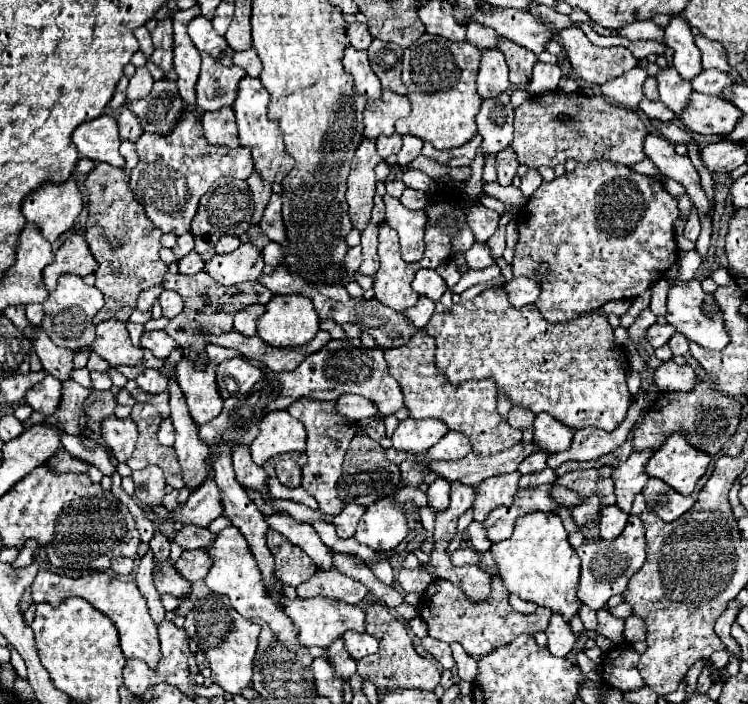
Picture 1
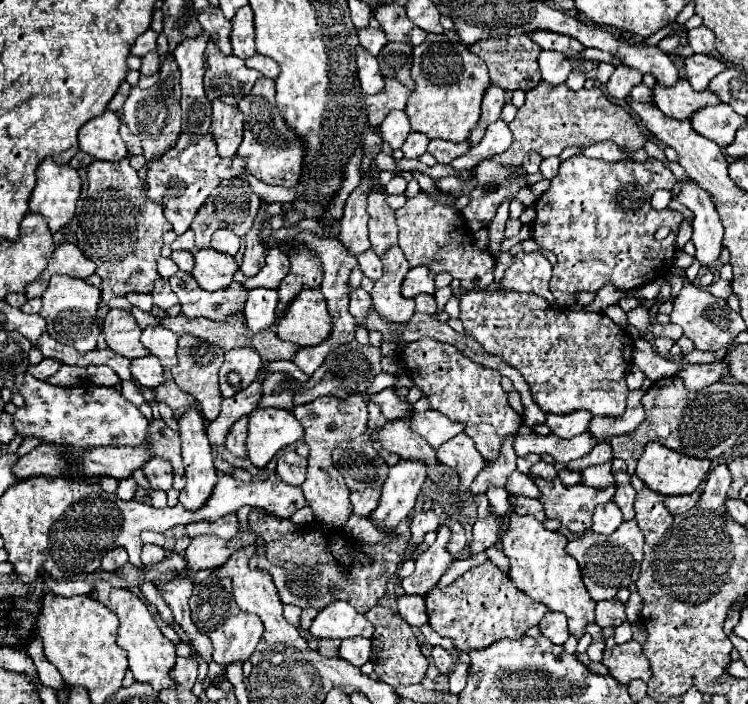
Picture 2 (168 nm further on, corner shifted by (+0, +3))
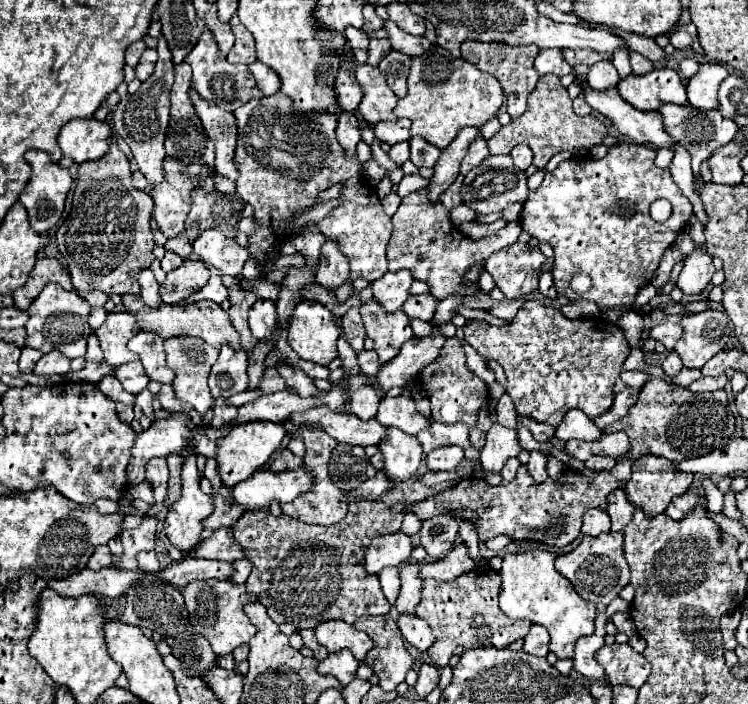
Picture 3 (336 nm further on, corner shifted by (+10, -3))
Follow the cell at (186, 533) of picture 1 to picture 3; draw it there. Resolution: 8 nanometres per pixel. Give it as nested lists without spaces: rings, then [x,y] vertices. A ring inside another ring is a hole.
[[[216,494],[214,502],[216,502],[214,514],[204,520],[204,528],[208,528],[208,530],[218,530],[220,526],[232,526],[240,518],[240,514],[244,514],[244,510],[246,510],[246,508],[240,508],[238,504],[234,504],[234,500],[226,502],[218,494]]]

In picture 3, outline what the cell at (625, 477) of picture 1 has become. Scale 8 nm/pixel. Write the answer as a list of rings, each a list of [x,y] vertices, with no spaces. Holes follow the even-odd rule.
[[[616,490],[616,492],[612,492],[612,496],[608,496],[606,512],[612,518],[612,530],[618,532],[632,520],[634,506],[628,502],[628,498],[626,498],[626,494],[622,490]]]

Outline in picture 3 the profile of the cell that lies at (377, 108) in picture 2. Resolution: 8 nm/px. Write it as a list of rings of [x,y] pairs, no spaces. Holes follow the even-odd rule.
[[[362,64],[356,68],[356,80],[360,82],[360,88],[364,92],[362,102],[358,106],[360,116],[368,124],[396,120],[394,106],[396,106],[398,98],[388,88],[384,74],[370,64]]]

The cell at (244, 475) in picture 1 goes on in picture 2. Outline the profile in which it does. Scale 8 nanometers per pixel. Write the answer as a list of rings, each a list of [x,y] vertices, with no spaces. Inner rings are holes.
[[[242,416],[232,428],[226,438],[226,448],[238,458],[246,458],[246,426],[248,426],[248,416]]]

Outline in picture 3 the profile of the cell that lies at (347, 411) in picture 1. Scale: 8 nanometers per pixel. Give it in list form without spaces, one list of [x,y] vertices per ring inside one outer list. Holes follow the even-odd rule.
[[[410,396],[384,398],[380,402],[380,410],[376,420],[384,426],[396,426],[406,434],[418,434],[428,428],[428,418],[416,410],[416,404]]]

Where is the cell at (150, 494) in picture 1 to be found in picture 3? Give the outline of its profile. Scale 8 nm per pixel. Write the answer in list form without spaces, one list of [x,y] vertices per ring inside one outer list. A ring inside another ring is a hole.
[[[152,458],[146,464],[146,478],[154,486],[154,500],[156,500],[156,504],[160,504],[166,498],[166,484],[168,484],[166,458]]]

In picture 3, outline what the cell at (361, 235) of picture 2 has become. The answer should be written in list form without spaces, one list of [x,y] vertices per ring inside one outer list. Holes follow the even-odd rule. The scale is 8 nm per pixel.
[[[326,240],[326,244],[322,246],[318,270],[314,276],[316,284],[320,284],[328,290],[336,290],[338,286],[342,286],[348,280],[348,270],[350,270],[350,264],[342,256],[338,244],[332,240]]]

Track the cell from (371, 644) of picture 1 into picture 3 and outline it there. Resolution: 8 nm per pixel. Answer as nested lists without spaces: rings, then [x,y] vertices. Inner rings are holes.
[[[340,650],[340,652],[328,654],[324,660],[320,660],[318,672],[324,676],[332,674],[342,686],[346,686],[352,680],[352,676],[356,676],[358,666],[360,666],[360,662],[352,656],[352,652]]]

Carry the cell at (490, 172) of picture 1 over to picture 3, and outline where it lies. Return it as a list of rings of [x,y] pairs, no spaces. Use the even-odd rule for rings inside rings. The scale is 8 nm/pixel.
[[[540,76],[538,86],[528,96],[528,108],[522,116],[514,118],[510,124],[502,126],[494,138],[488,140],[488,150],[492,154],[508,154],[516,144],[528,144],[534,152],[534,164],[542,170],[550,158],[562,150],[592,148],[602,144],[606,136],[606,126],[594,116],[576,116],[572,110],[572,100],[568,98],[566,88],[560,84],[558,76]]]

